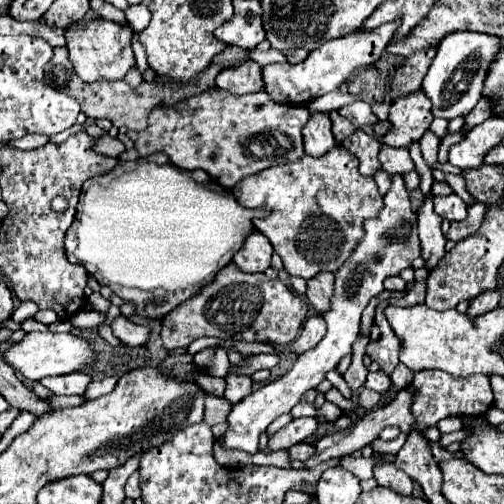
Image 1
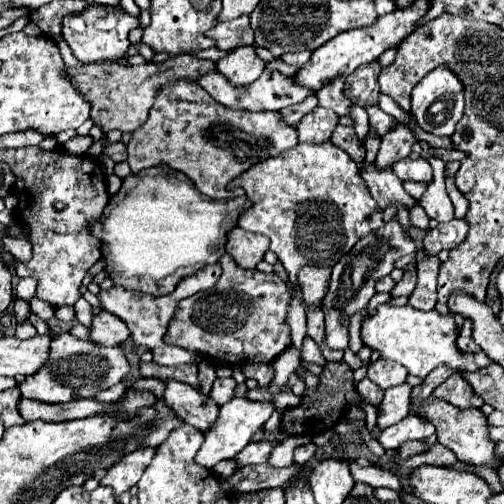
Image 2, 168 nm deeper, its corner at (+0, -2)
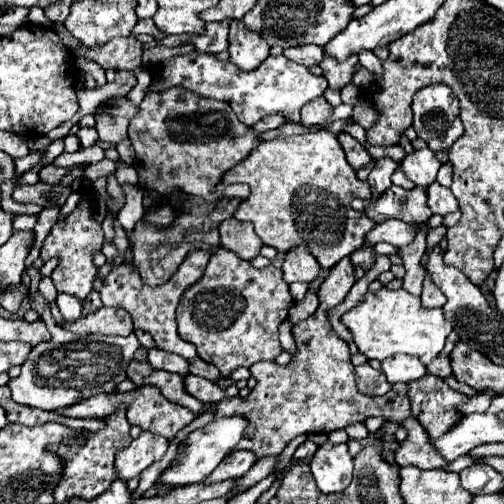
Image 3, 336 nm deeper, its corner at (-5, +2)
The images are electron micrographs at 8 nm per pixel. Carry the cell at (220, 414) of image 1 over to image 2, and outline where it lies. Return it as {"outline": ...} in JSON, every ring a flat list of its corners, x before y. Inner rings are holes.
{"outline":[[166,381,164,399,184,423,198,427,200,431,208,431,218,421,220,407,210,399,210,395,202,395,186,383]]}

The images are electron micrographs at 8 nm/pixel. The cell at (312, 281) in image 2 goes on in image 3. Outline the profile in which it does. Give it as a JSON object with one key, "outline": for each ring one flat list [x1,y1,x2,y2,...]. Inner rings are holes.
{"outline":[[293,247,291,251,287,251,283,263,283,275,287,283,295,283,295,281,311,283,319,275,319,271,321,267,311,255,311,251,307,251,307,247]]}

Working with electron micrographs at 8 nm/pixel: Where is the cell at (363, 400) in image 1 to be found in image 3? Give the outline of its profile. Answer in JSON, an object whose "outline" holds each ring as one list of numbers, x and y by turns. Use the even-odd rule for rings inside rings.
{"outline":[[369,363,355,367,355,383,363,395,385,395,391,391,391,383,387,383,381,371,375,371]]}

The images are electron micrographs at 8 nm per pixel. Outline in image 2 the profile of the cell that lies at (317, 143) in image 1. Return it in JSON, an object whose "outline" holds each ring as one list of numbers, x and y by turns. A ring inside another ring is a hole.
{"outline":[[316,107,298,123,298,139,300,143,326,143,330,141,330,135,336,125,338,115,334,115,334,111]]}

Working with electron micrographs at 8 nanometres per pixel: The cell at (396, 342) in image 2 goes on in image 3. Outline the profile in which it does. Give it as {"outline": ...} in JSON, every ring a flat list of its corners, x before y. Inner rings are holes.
{"outline":[[381,287,377,293,367,291,365,299,341,317,341,323,351,331,359,353,369,361,383,361,389,355,407,353,417,355,425,365,443,351,445,339,449,331,453,331,451,323,443,317,443,309,425,309,419,303,419,297,407,293,405,289,391,291,387,287]]}

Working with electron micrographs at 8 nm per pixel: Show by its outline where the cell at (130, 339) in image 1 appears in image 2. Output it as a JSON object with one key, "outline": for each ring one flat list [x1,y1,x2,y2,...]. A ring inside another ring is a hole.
{"outline":[[100,311,92,321,90,337,100,345,116,347,130,337,130,331,126,323,122,323,122,319,118,319,116,315,110,315,108,311]]}

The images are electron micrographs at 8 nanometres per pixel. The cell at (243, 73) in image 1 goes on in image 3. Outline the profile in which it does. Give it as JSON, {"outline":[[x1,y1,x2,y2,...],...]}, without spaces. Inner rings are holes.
{"outline":[[233,19,229,27,229,53,231,61,243,69,253,71,269,57,269,45,261,35,255,35,241,19]]}

